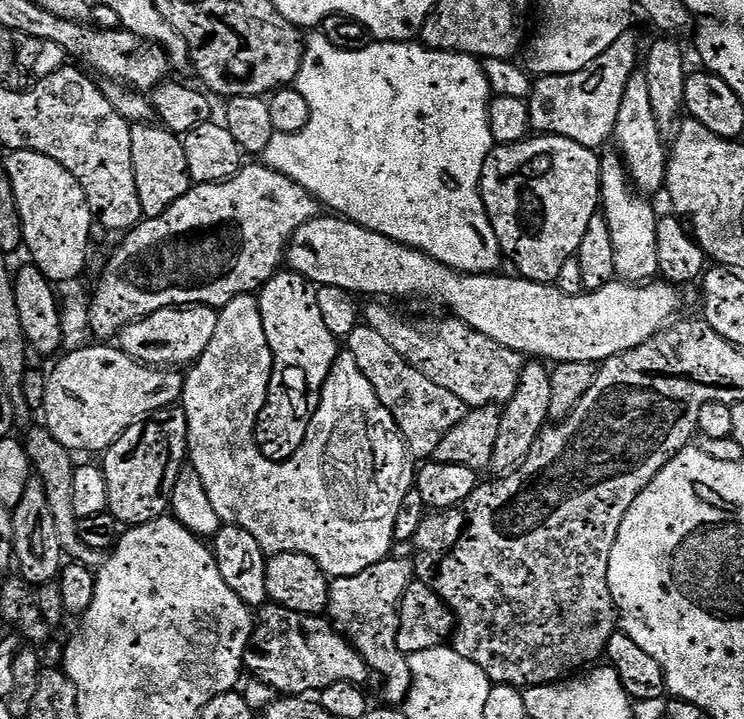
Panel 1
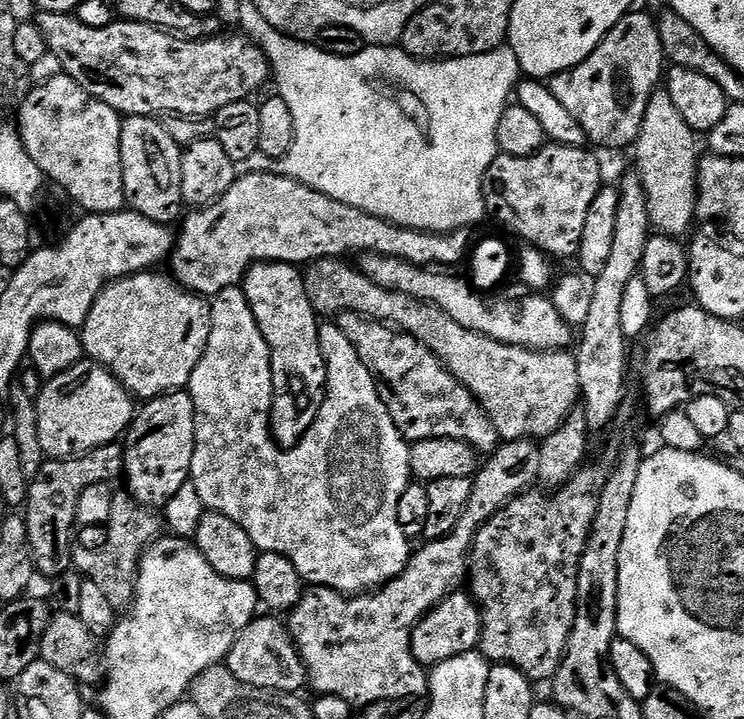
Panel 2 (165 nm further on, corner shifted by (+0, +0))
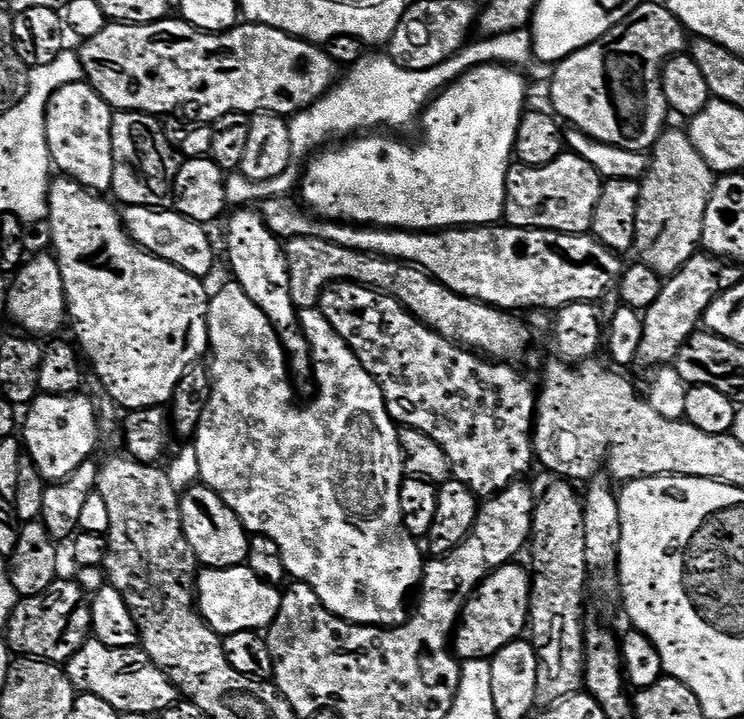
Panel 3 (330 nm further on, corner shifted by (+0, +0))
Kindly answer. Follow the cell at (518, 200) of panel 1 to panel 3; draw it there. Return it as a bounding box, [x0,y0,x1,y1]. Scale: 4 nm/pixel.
[503,150,602,236]

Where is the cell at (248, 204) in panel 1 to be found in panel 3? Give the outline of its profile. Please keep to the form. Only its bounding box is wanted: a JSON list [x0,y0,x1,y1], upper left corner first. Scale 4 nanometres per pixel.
[262,198,626,313]

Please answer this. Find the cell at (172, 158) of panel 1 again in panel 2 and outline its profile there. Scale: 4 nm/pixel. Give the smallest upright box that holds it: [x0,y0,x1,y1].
[120,116,186,225]

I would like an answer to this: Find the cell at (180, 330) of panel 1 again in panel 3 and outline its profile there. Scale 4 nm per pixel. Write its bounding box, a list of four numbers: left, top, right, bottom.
[46,179,210,409]

